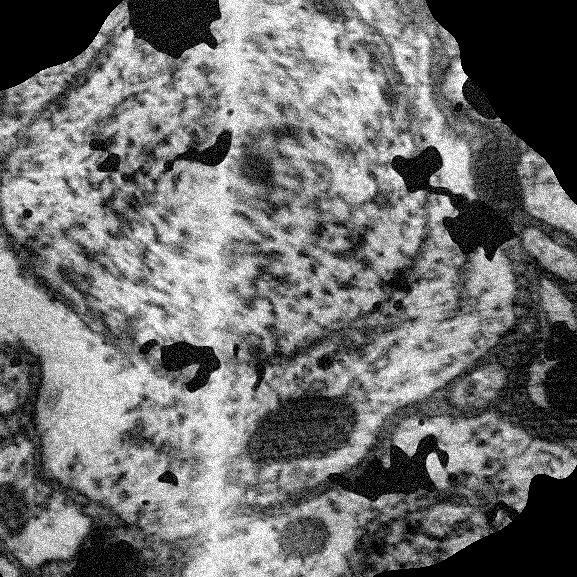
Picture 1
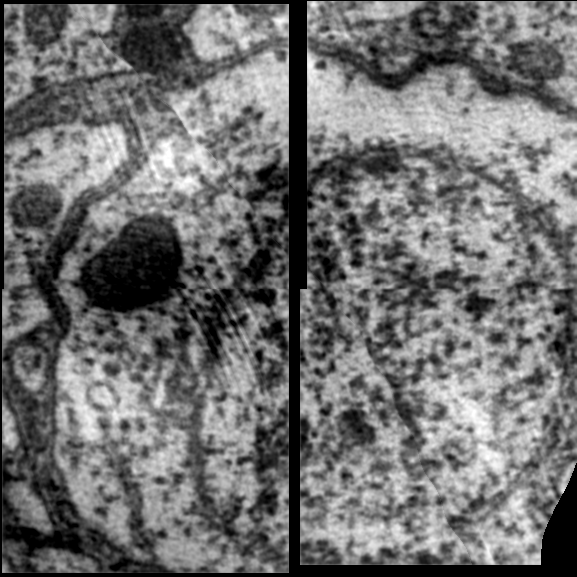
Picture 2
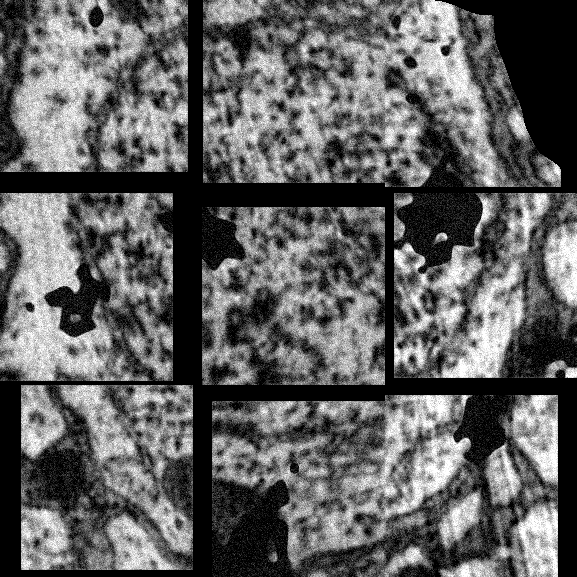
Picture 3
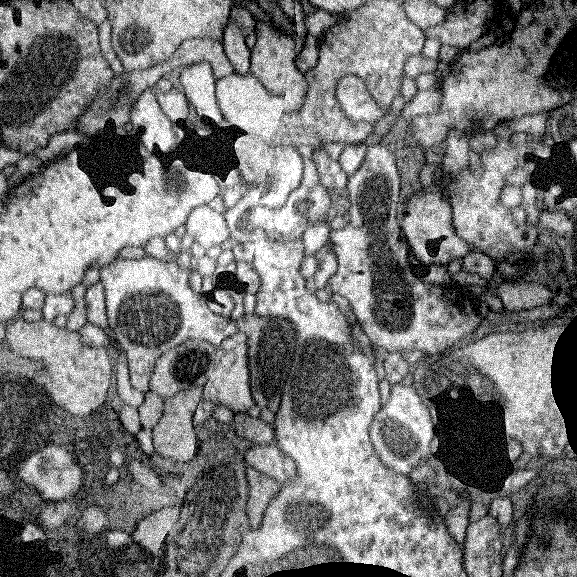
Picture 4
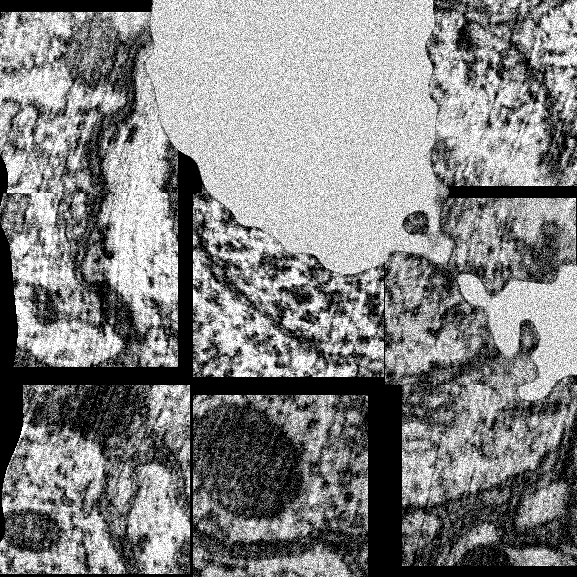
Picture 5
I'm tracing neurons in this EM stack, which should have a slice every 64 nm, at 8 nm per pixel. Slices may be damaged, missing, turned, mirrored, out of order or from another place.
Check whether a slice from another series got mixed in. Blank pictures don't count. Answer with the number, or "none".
4

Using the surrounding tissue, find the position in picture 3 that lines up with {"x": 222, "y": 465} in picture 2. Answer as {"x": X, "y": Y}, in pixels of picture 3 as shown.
{"x": 413, "y": 356}

